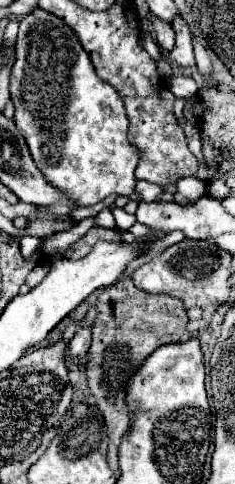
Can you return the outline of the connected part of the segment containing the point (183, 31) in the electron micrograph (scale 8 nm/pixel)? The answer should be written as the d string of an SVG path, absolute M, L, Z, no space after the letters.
M177 16L173 20L173 30L175 30L175 36L177 36L177 42L175 42L175 48L171 50L169 54L169 60L173 64L179 64L183 68L187 66L195 66L195 58L193 58L193 44L191 44L191 32L189 32L189 26L185 24L185 20L181 16Z

